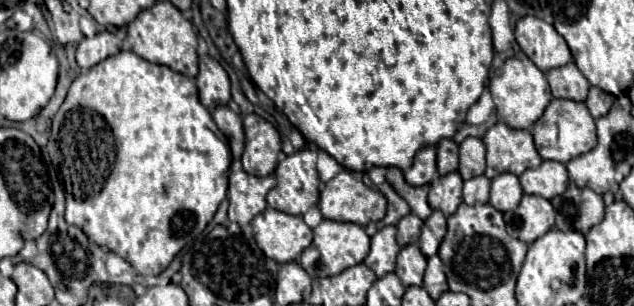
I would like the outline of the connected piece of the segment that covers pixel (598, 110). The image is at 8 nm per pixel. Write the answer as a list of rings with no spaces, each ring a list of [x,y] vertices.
[[[591,86],[589,96],[587,96],[585,104],[587,104],[587,108],[589,108],[591,116],[593,116],[593,118],[599,118],[599,116],[605,116],[605,114],[609,112],[609,108],[611,108],[613,100],[615,100],[615,96],[613,96],[613,94],[607,94],[607,92],[603,92],[603,90],[599,90],[599,88]]]

